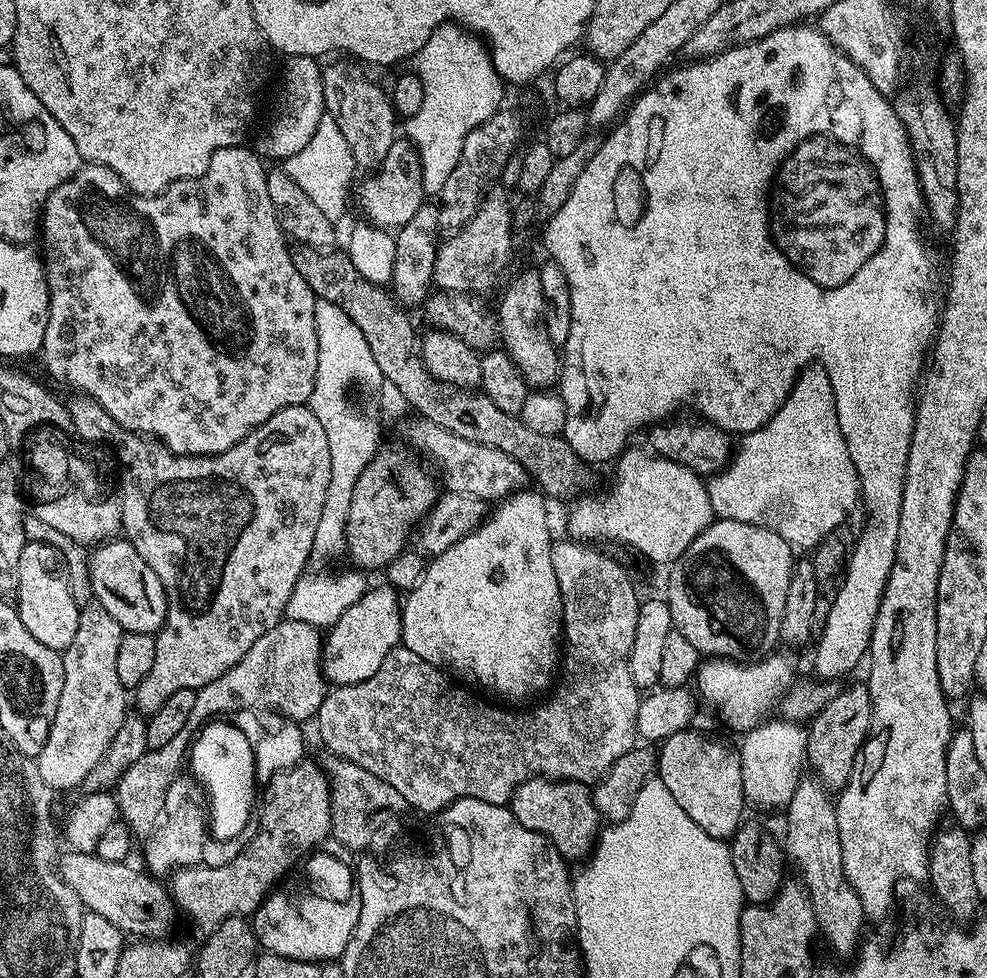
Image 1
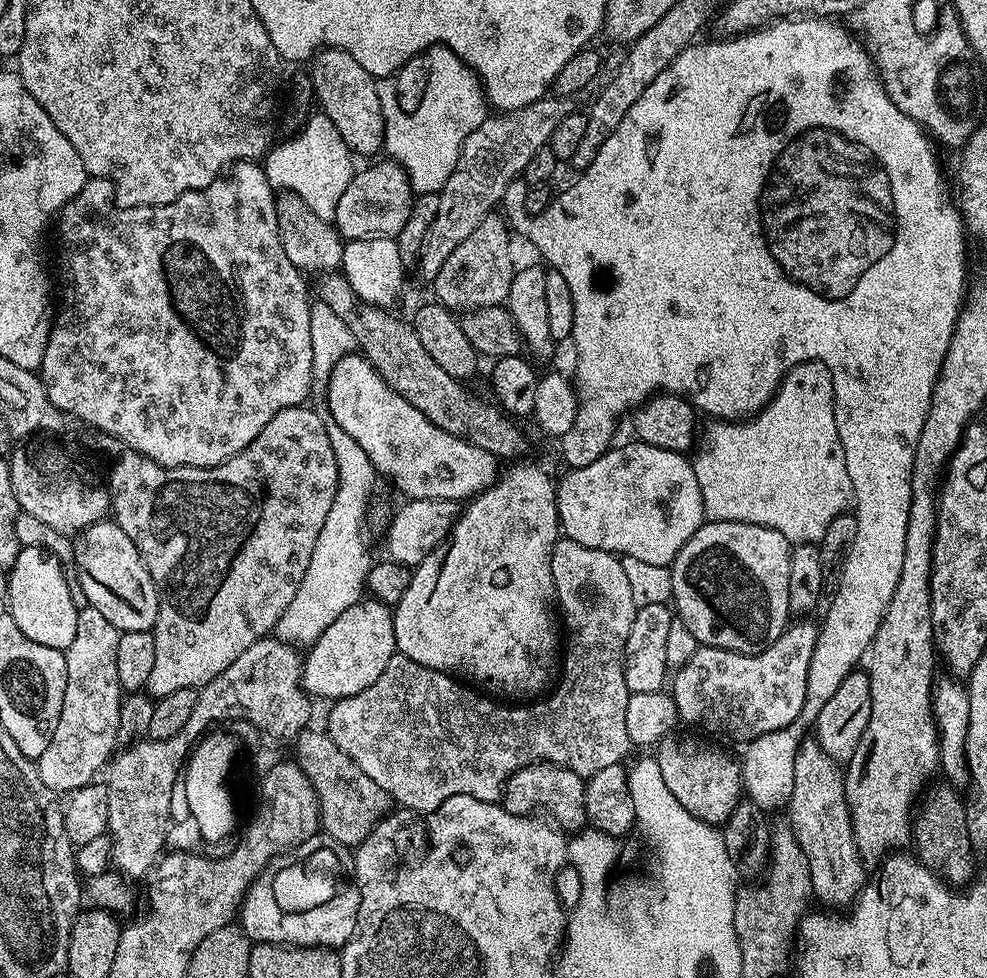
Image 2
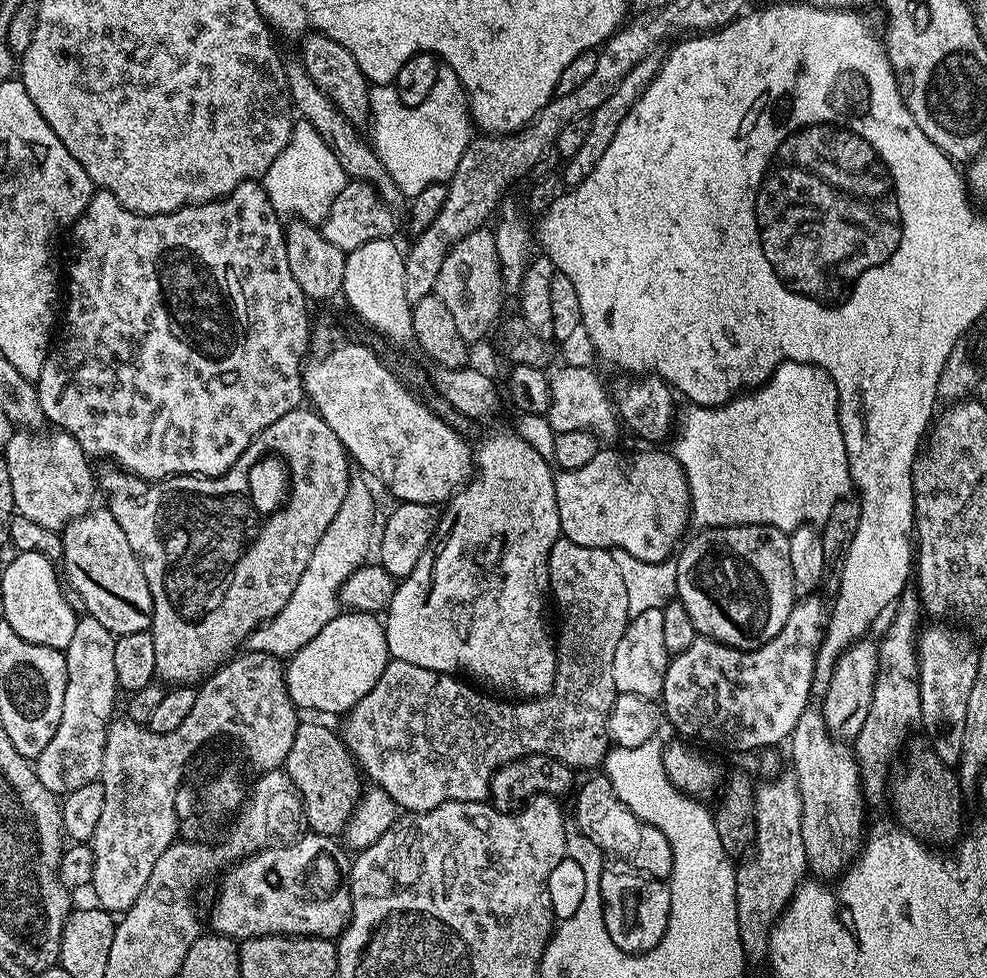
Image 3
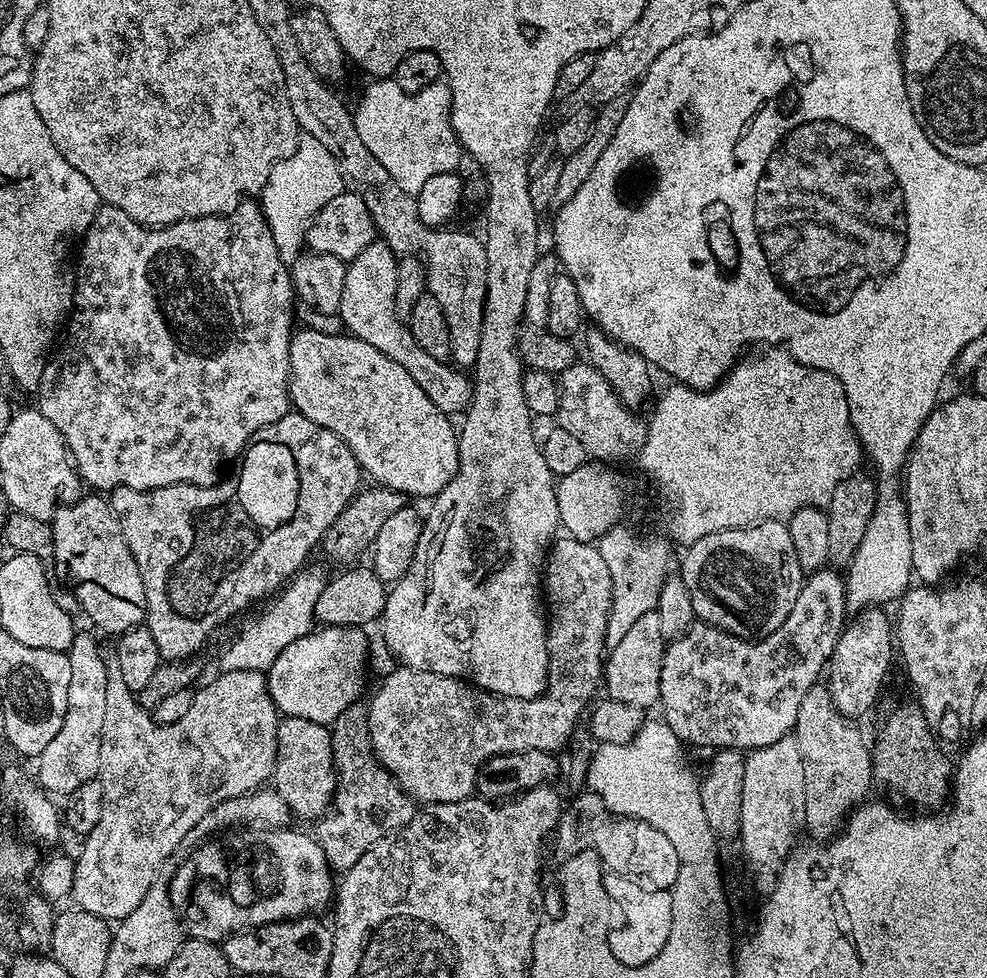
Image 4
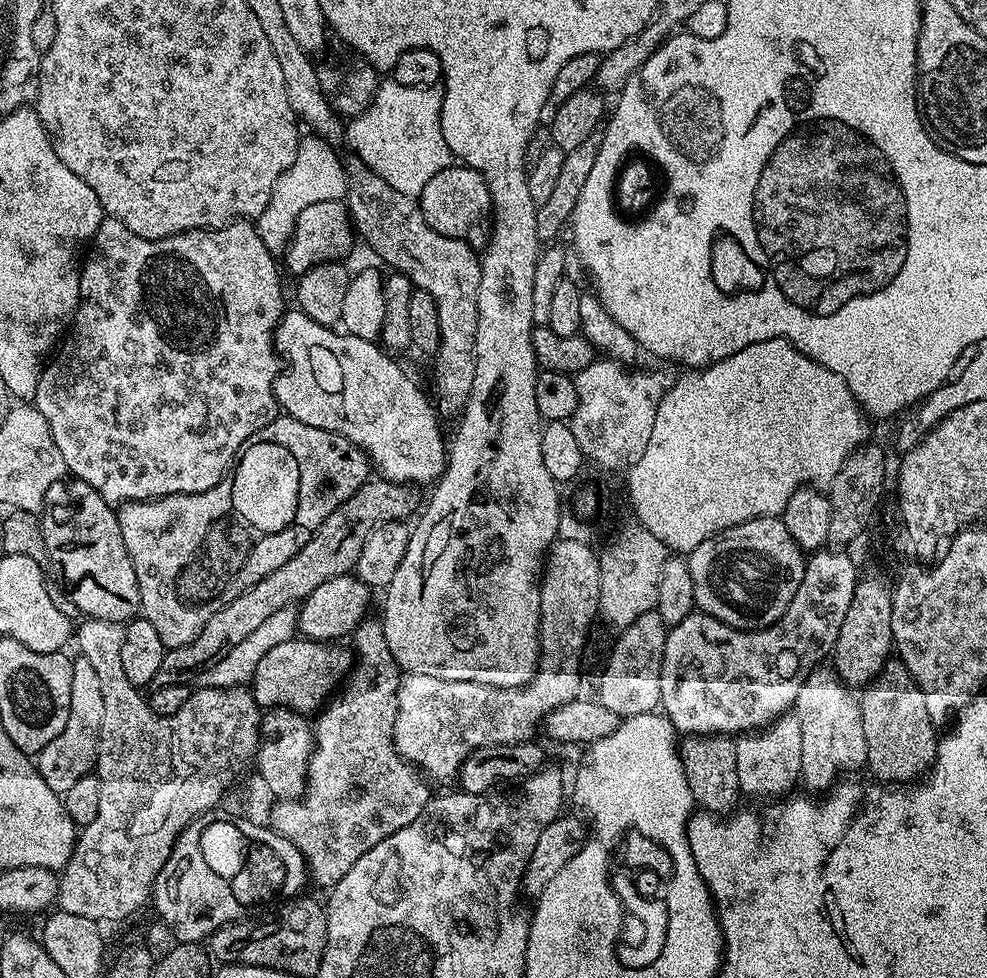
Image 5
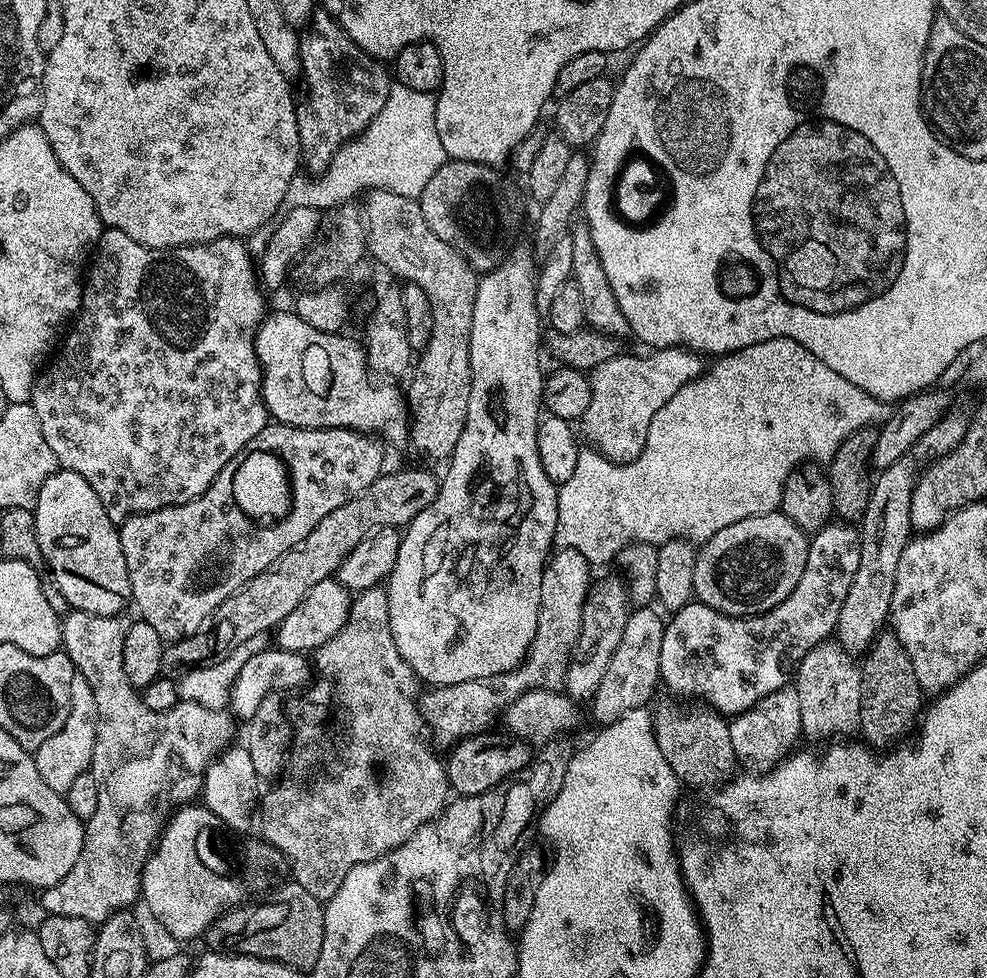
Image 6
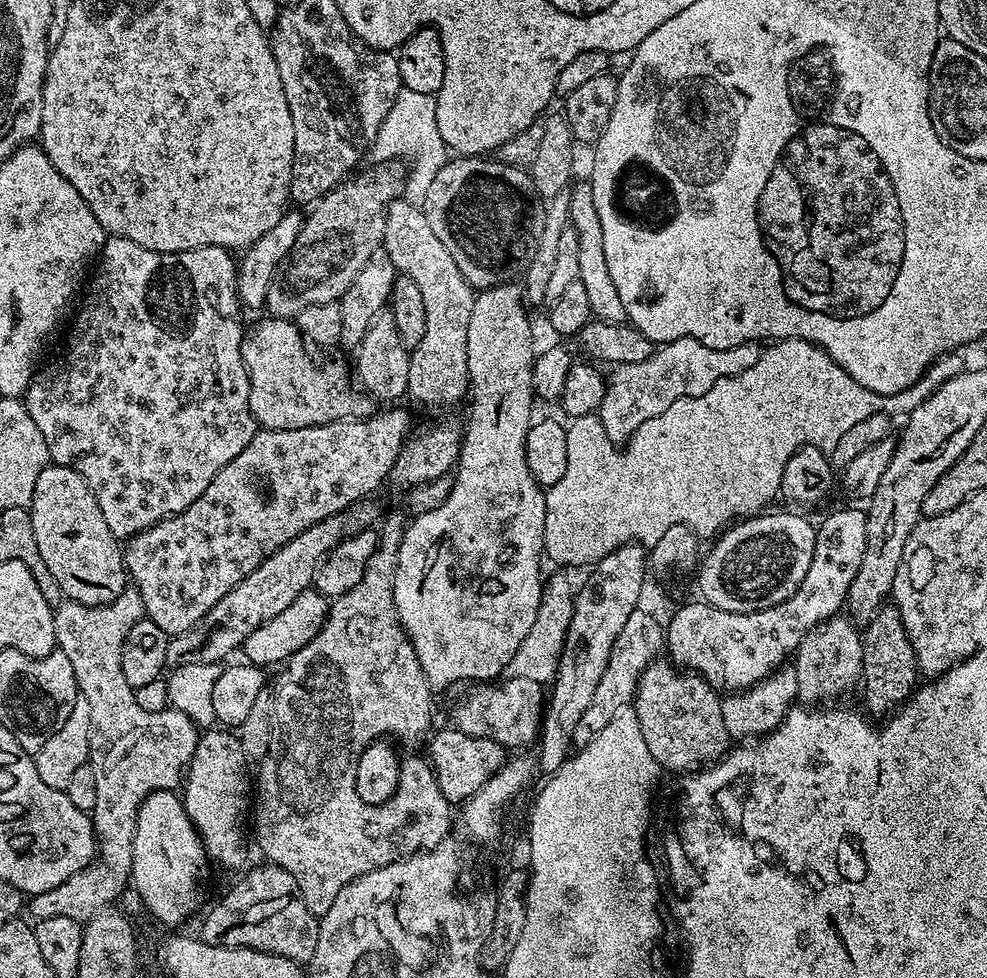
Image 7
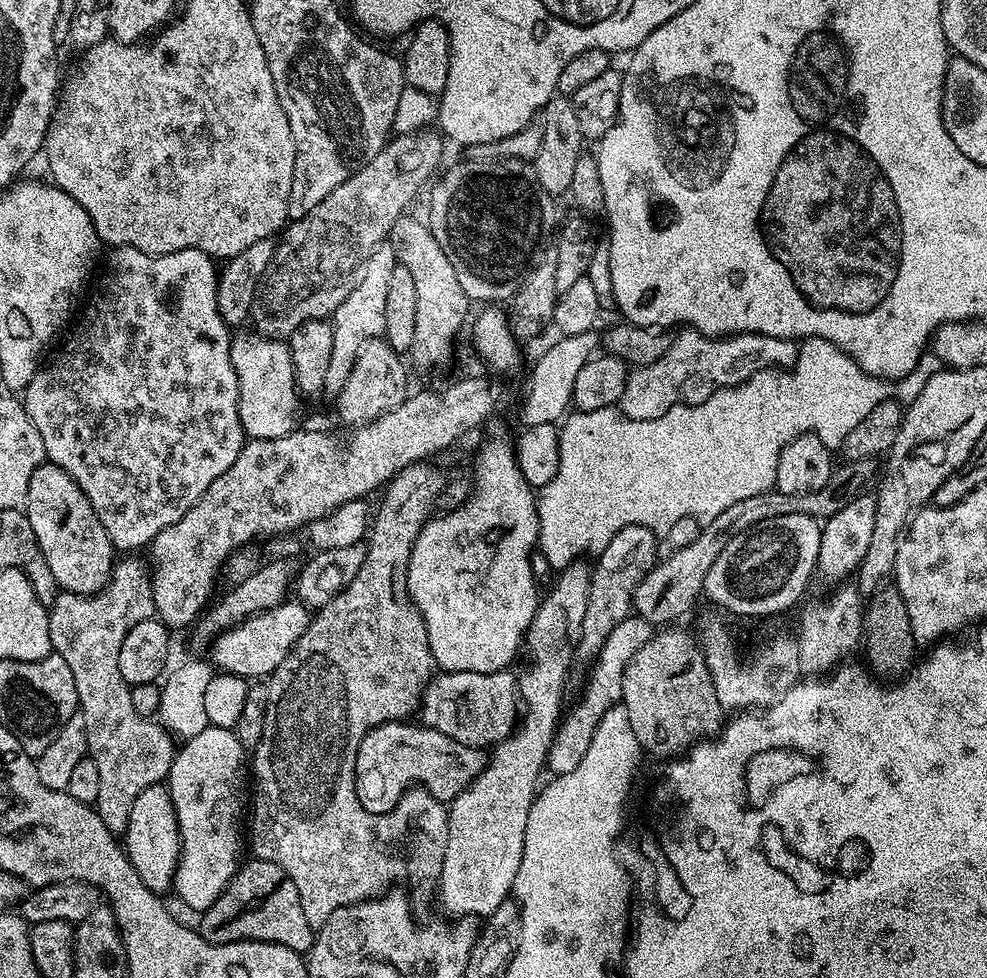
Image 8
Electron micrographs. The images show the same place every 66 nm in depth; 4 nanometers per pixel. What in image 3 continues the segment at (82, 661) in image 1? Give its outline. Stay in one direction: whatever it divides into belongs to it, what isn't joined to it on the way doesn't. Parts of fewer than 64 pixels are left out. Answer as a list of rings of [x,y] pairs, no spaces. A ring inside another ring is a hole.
[[[87,614],[81,615],[74,626],[74,638],[70,638],[70,646],[63,649],[66,658],[66,698],[62,698],[62,722],[58,722],[58,730],[54,730],[54,738],[34,758],[34,767],[38,774],[38,782],[46,786],[46,790],[57,794],[67,794],[78,790],[78,786],[93,783],[102,770],[102,754],[106,750],[108,726],[114,719],[112,711],[116,708],[116,675],[114,674],[114,642],[116,637],[98,618]]]

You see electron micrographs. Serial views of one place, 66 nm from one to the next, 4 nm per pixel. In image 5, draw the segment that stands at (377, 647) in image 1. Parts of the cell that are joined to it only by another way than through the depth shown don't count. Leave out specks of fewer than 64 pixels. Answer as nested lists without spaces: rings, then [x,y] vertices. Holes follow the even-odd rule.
[[[296,636],[274,646],[262,656],[250,681],[250,691],[257,704],[262,708],[291,708],[301,714],[319,713],[350,671],[349,649],[347,652],[340,646],[336,642],[321,642]]]

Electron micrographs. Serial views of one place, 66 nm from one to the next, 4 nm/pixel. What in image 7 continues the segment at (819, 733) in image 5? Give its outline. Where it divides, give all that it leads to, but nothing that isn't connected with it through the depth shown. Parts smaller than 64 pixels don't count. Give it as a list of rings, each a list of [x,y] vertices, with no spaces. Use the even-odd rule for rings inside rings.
[[[837,614],[820,624],[798,646],[794,657],[798,697],[805,705],[824,706],[836,702],[862,680],[861,629],[847,615]]]

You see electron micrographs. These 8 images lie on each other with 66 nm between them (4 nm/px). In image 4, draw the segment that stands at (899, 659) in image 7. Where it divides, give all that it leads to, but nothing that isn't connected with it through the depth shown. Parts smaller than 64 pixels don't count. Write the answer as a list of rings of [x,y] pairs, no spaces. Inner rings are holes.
[[[919,703],[900,704],[884,716],[880,729],[876,732],[876,741],[871,741],[872,778],[881,784],[892,796],[913,804],[916,810],[939,810],[950,799],[953,761],[948,761],[945,749],[936,735],[926,726]]]

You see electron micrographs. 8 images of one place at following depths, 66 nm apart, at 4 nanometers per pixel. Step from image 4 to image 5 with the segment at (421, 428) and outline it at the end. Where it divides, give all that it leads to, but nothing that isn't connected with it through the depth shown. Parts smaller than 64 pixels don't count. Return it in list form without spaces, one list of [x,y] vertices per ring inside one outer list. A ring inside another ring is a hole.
[[[299,310],[285,311],[274,339],[277,353],[282,357],[274,394],[283,415],[306,422],[306,426],[318,426],[318,430],[342,434],[342,438],[354,442],[368,455],[371,467],[375,471],[377,468],[385,480],[428,486],[440,479],[448,462],[446,436],[440,433],[441,417],[429,397],[428,400],[424,397],[423,390],[376,340],[349,336],[343,330],[314,322],[314,318]]]

